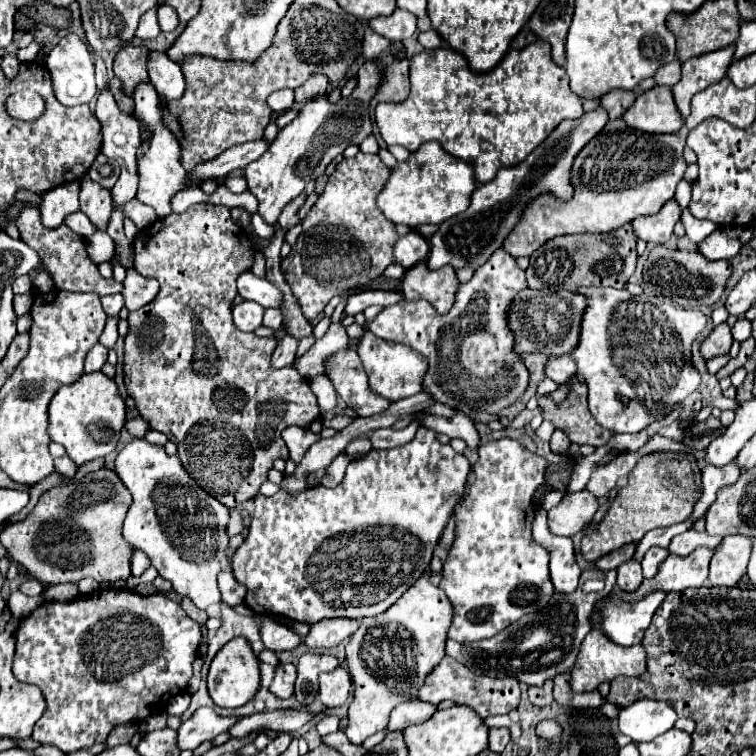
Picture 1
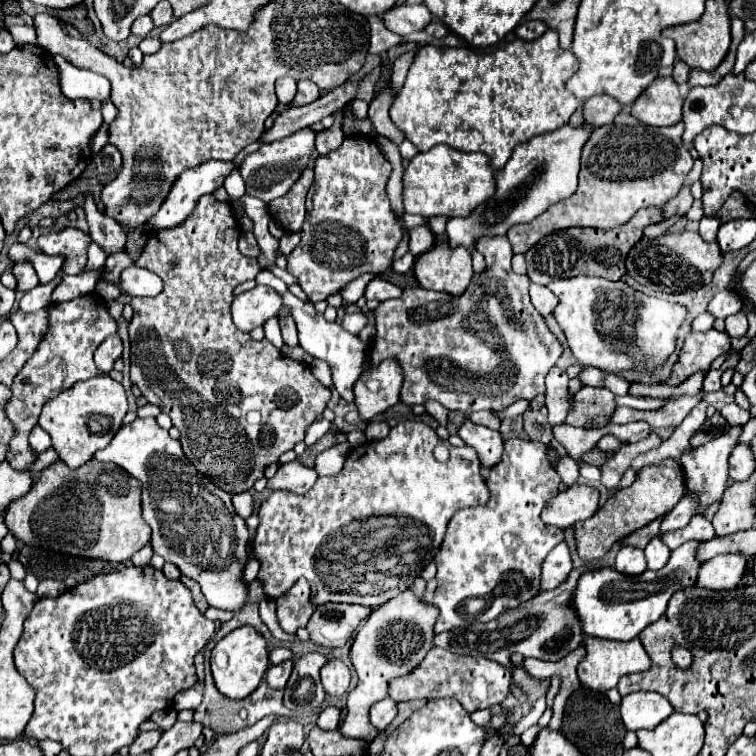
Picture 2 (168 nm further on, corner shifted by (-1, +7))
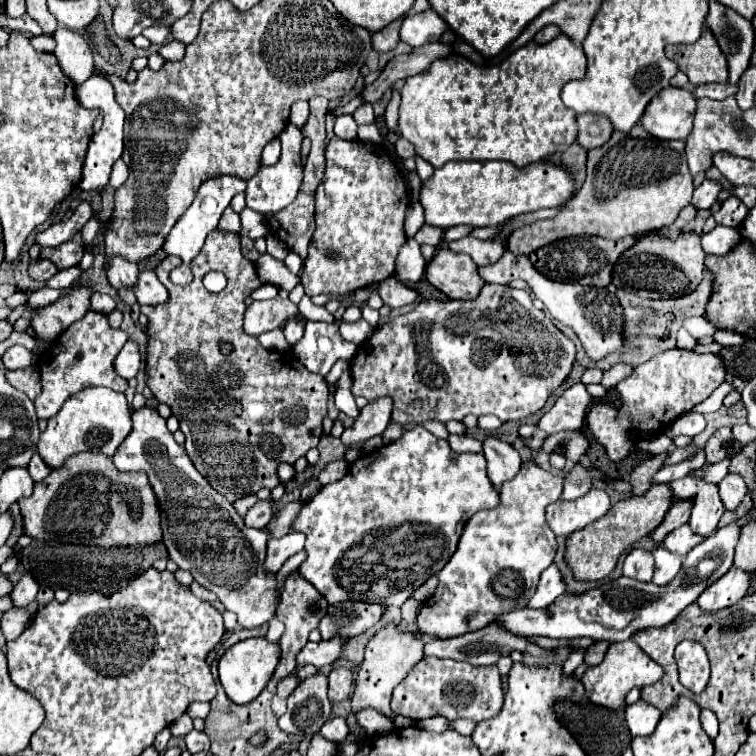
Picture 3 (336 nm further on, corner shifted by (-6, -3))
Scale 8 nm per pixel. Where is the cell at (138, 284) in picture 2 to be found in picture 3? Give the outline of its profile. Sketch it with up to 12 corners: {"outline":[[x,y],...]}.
{"outline":[[152,270],[138,274],[138,304],[168,300],[164,284]]}

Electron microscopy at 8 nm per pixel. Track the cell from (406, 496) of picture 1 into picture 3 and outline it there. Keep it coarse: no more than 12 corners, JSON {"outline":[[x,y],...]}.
{"outline":[[424,426],[302,504],[296,572],[402,606],[496,508],[483,453]]}

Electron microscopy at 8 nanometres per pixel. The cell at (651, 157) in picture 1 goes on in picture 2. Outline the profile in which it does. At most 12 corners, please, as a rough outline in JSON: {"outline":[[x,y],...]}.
{"outline":[[629,112],[583,146],[579,186],[507,232],[515,254],[571,228],[617,228],[677,196],[683,122]]}

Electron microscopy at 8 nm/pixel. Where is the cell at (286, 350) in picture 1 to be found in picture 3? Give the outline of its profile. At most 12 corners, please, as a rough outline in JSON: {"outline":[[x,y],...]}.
{"outline":[[288,320],[282,328],[288,344],[304,336],[304,322]]}

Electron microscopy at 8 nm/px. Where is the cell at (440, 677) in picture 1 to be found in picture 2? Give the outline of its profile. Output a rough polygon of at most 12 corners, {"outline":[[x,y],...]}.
{"outline":[[431,648],[389,680],[401,700],[455,698],[467,712],[499,706],[511,670]]}

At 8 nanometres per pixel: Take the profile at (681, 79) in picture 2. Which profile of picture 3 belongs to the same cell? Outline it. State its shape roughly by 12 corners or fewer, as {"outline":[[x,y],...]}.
{"outline":[[704,84],[694,88],[696,98],[724,100],[734,96],[737,84]]}

